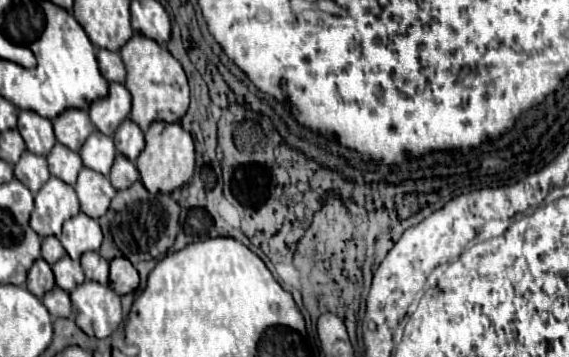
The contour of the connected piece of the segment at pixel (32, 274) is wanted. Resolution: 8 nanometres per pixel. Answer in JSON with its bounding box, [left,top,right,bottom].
[26,258,56,298]

